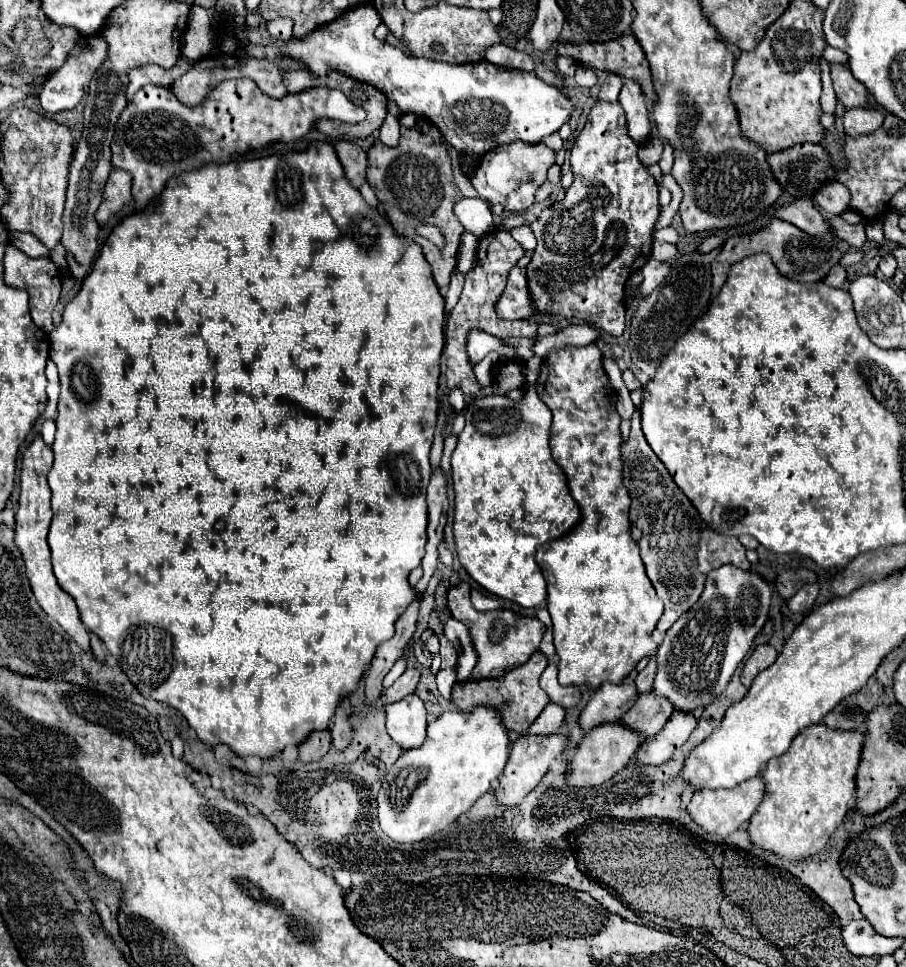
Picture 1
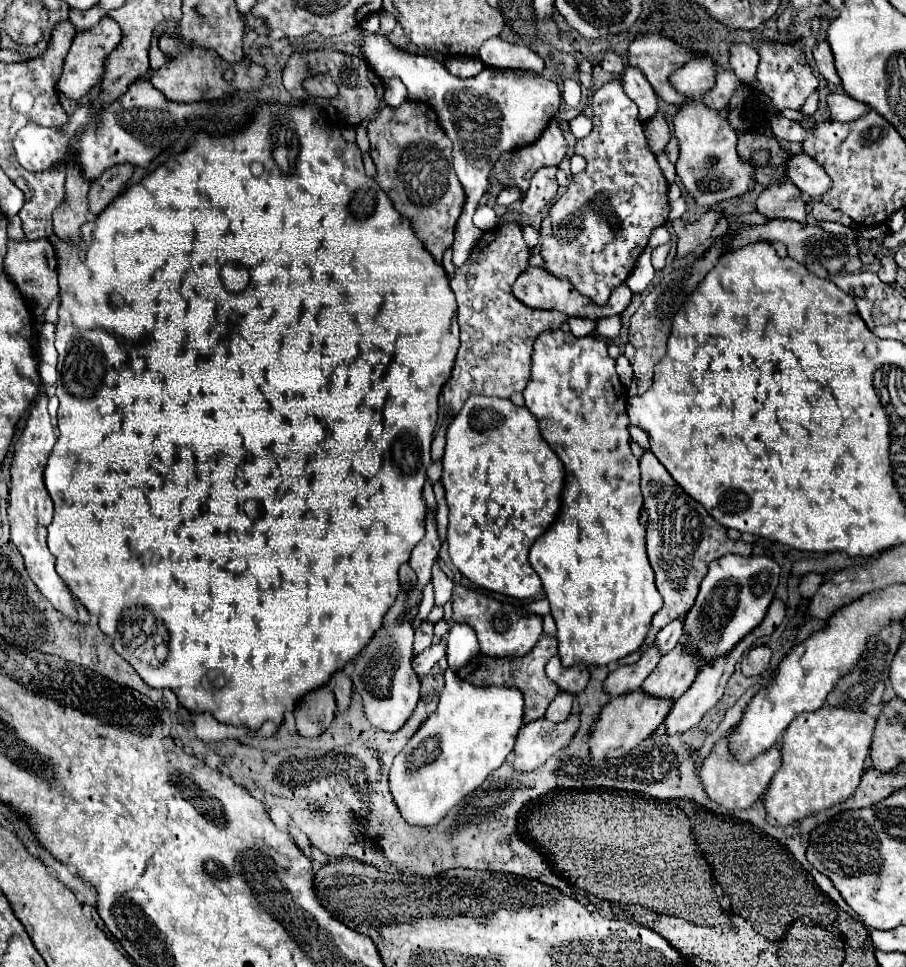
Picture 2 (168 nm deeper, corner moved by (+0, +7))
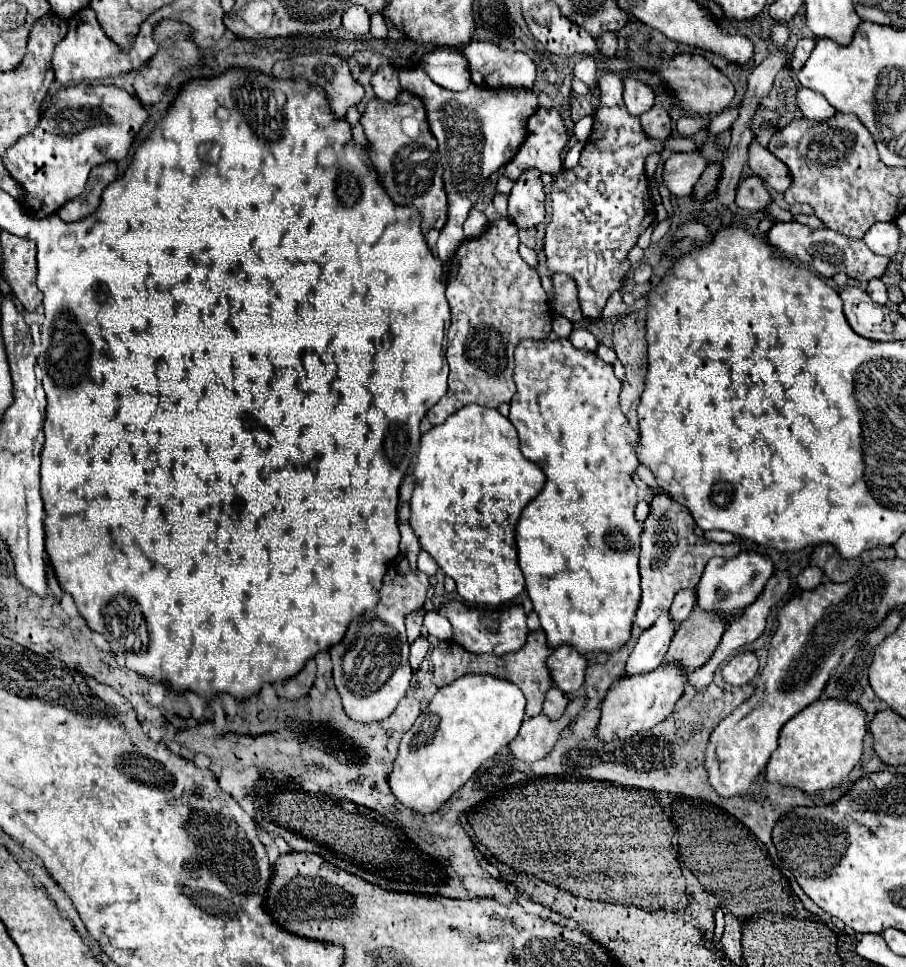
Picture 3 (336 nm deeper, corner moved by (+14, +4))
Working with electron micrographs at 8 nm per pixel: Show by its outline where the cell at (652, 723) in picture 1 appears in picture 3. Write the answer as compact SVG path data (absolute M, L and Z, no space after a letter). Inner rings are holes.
M694 607L690 617L674 633L662 665L674 663L686 673L690 669L694 671L696 667L702 667L712 657L724 627L724 619L718 615L704 615L698 607Z

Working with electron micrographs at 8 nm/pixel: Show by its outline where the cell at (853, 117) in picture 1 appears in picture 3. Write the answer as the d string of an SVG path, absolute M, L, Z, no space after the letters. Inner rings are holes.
M798 89L798 107L802 109L806 119L816 119L816 121L826 121L836 115L836 109L816 91L812 89Z

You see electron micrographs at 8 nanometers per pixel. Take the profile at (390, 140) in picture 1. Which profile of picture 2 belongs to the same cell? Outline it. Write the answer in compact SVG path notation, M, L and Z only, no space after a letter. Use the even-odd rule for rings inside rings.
M388 78L384 80L384 102L388 106L400 106L408 96L406 96L406 88L402 82L398 82L396 78Z

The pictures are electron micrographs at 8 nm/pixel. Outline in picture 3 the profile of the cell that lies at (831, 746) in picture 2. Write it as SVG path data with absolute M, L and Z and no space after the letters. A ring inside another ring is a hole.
M818 699L812 705L808 705L804 711L794 715L782 727L780 739L778 739L778 749L772 753L772 757L766 765L766 779L768 779L768 783L796 787L810 795L840 787L862 757L864 735L866 735L866 715L864 715L862 707L852 705L848 701L838 701L838 699Z

